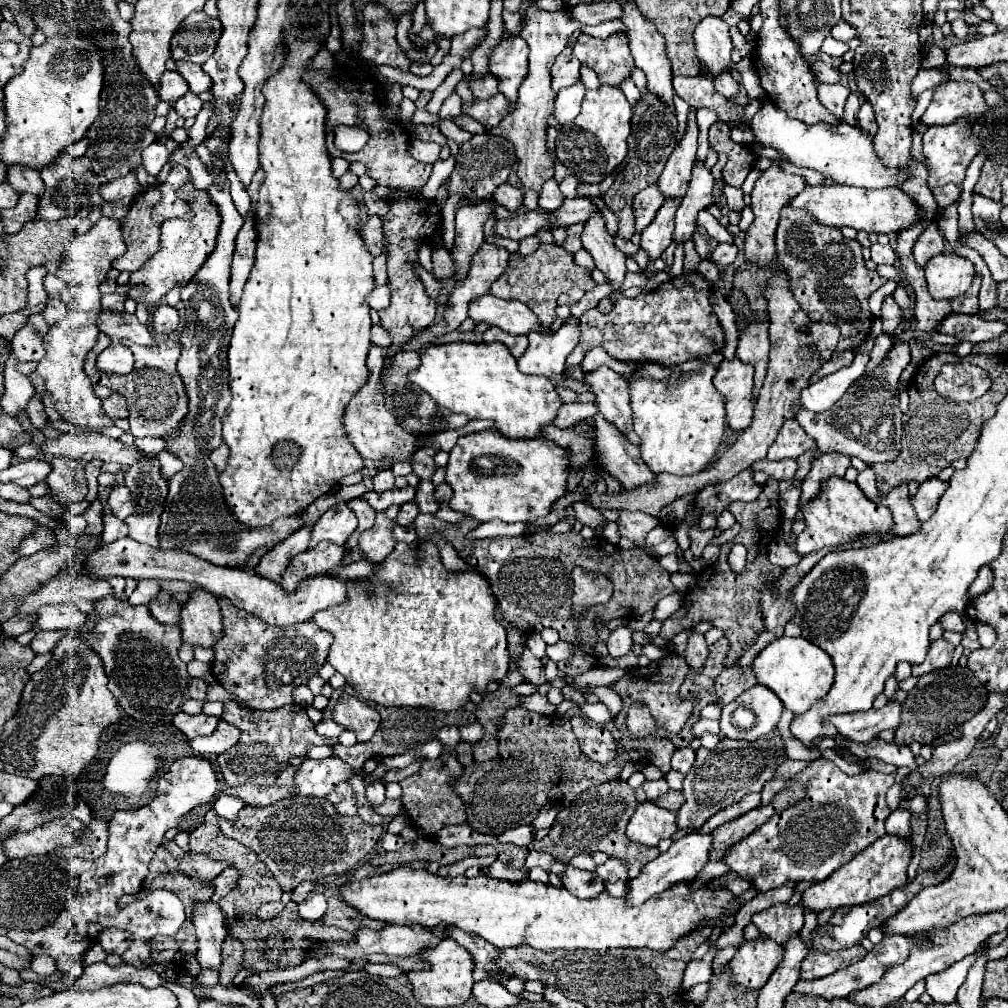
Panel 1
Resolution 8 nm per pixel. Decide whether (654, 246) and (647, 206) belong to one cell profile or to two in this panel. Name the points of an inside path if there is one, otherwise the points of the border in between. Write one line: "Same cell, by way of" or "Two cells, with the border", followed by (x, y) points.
Two cells, with the border (641, 234), (648, 225), (652, 224), (660, 207), (663, 207), (666, 201)

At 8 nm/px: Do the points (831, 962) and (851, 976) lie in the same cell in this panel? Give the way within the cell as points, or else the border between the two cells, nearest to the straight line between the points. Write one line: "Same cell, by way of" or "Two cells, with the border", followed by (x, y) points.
Two cells, with the border (800, 980), (827, 977), (840, 969), (852, 966), (852, 963), (860, 962), (868, 954), (868, 951)

